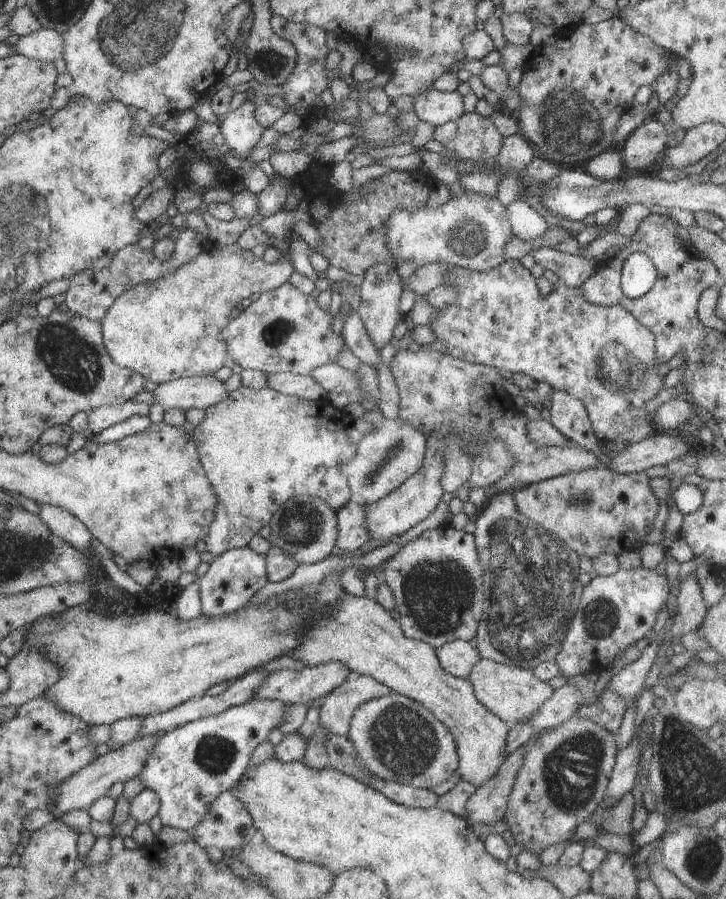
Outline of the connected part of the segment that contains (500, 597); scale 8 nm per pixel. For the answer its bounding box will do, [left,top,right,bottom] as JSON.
[471,491,590,670]

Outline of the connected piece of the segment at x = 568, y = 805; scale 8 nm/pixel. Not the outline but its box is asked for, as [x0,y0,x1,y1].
[504,715,617,854]

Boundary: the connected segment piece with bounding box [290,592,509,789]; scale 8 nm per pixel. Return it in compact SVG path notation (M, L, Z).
M343 592L337 608L327 608L324 614L315 606L314 612L314 615L310 615L307 611L303 617L303 625L307 626L307 630L303 631L299 646L290 654L292 657L302 660L308 667L332 661L341 662L351 670L353 675L372 677L392 692L411 698L425 706L454 737L459 756L459 769L457 770L459 780L470 782L479 789L498 774L506 758L505 746L509 726L475 698L475 692L469 680L453 677L443 670L434 648L422 641L407 637L401 630L400 622L393 619L383 606L368 597L355 597Z

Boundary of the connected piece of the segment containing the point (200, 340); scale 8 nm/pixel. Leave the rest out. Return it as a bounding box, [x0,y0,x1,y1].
[101,243,294,384]

